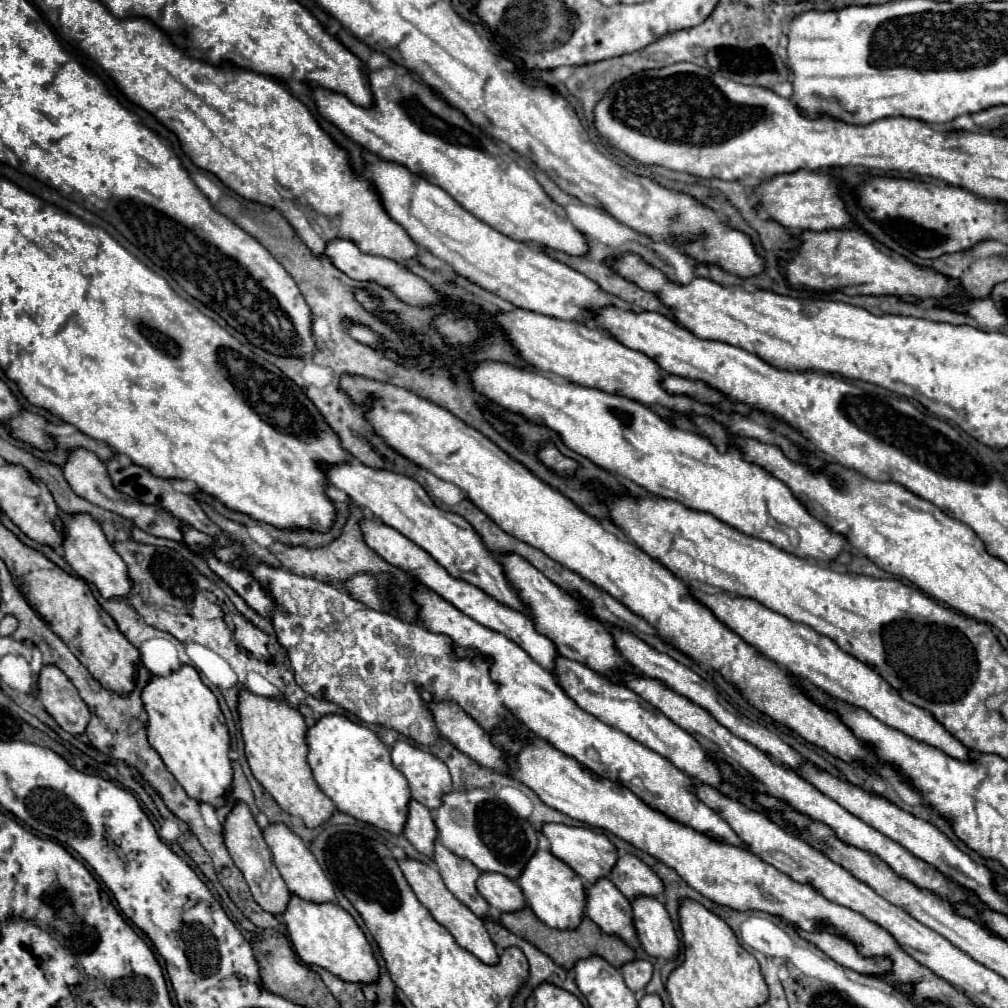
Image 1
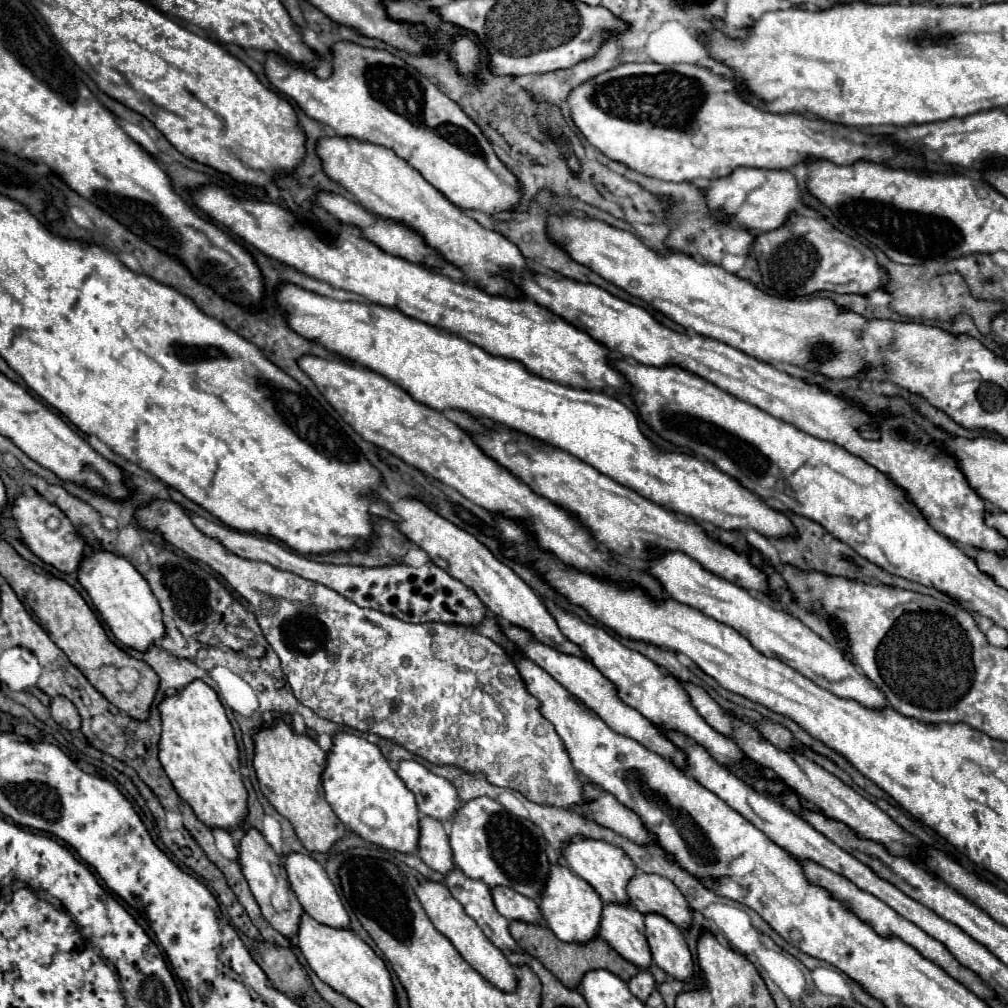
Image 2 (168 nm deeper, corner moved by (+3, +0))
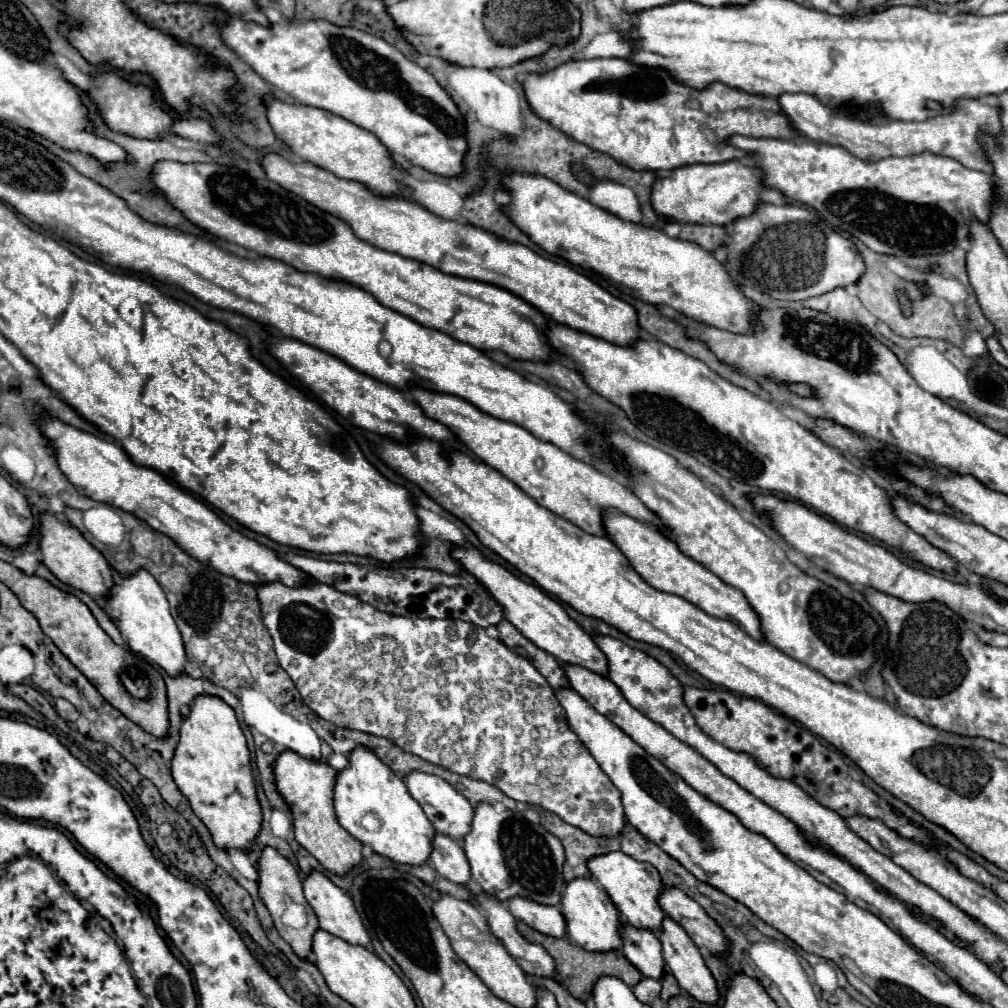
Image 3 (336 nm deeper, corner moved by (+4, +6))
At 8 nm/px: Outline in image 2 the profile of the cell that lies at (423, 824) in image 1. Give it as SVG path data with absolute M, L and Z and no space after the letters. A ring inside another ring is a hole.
M421 816L419 820L419 842L417 856L433 870L447 874L453 868L451 846L443 824L431 816Z

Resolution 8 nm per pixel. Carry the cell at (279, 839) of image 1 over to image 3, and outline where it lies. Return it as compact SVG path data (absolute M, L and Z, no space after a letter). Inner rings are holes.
M312 872L310 876L304 876L304 896L308 900L308 904L312 906L312 910L316 912L318 920L320 920L320 928L326 930L328 934L332 936L338 936L342 940L346 940L348 944L358 944L358 946L364 946L364 948L372 948L370 944L370 934L366 930L366 926L362 924L362 918L358 916L356 908L354 908L354 902L352 898L340 890L336 884L332 884L324 874L320 872Z

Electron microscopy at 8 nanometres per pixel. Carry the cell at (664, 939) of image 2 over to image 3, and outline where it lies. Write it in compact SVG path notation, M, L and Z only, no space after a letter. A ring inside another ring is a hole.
M664 918L662 922L662 932L658 934L660 942L662 942L662 950L664 950L664 960L666 960L666 966L668 966L668 972L674 974L674 978L678 980L680 988L684 992L688 992L692 998L696 998L698 1002L702 1004L716 1004L720 1000L720 994L718 994L718 986L716 986L716 980L714 976L710 974L700 950L696 948L696 944L692 942L692 938L686 934L686 930L676 924L672 918Z

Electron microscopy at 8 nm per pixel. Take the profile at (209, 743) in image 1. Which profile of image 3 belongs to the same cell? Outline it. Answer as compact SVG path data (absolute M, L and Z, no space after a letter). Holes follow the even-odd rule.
M198 696L194 700L188 718L182 722L172 776L220 850L246 852L252 848L262 826L262 808L256 796L246 736L234 710L224 700L216 696Z

